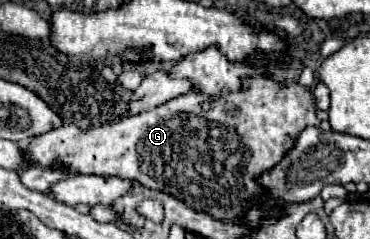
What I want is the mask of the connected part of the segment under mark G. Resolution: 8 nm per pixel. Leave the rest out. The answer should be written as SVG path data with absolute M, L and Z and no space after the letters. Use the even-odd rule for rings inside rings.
M246 76L242 78L240 90L222 94L218 98L210 98L202 92L188 92L154 110L108 124L98 124L88 130L80 130L76 124L64 124L32 138L24 148L24 156L28 166L60 166L70 174L118 176L146 188L162 190L170 196L178 196L190 208L208 212L218 220L238 220L258 196L258 188L254 188L254 176L266 168L272 168L294 146L298 132L302 132L306 126L320 126L310 88L298 82L280 84L270 76ZM204 102L210 102L210 108L204 108Z

